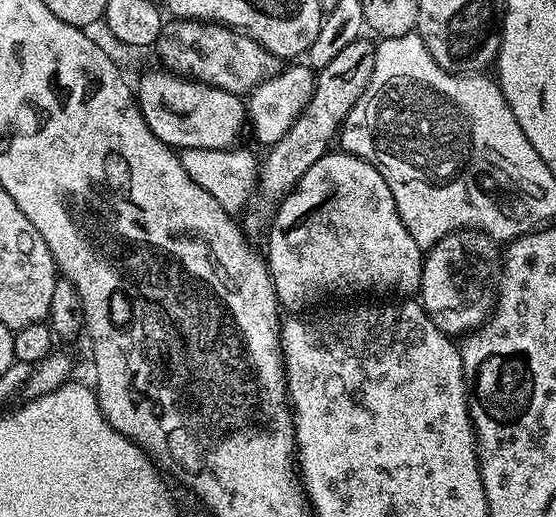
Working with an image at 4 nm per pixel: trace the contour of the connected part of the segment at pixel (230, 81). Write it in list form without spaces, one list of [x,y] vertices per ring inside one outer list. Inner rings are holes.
[[[172,19],[165,22],[154,47],[167,70],[234,94],[249,94],[263,80],[277,75],[282,69],[282,61],[264,50],[247,33],[220,23],[207,23],[206,20]]]

